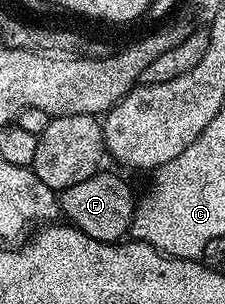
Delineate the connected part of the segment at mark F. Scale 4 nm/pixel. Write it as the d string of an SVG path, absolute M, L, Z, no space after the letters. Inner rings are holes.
M102 169L97 174L87 177L87 181L79 181L79 185L71 185L59 195L59 211L66 215L68 222L78 231L87 233L87 237L95 237L95 241L104 243L120 243L130 234L133 226L133 212L135 210L135 195L133 191L117 175L112 175L108 169Z

